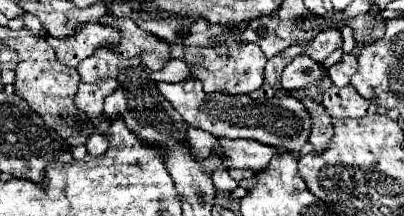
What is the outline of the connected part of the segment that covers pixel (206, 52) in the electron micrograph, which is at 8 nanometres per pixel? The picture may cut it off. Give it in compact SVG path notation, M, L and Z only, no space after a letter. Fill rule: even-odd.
M221 37L221 43L225 45L215 45L215 47L187 47L187 53L183 61L193 65L193 77L203 81L205 93L229 93L229 95L239 95L239 93L251 93L263 85L263 67L267 63L265 53L255 43L229 43L231 37Z

